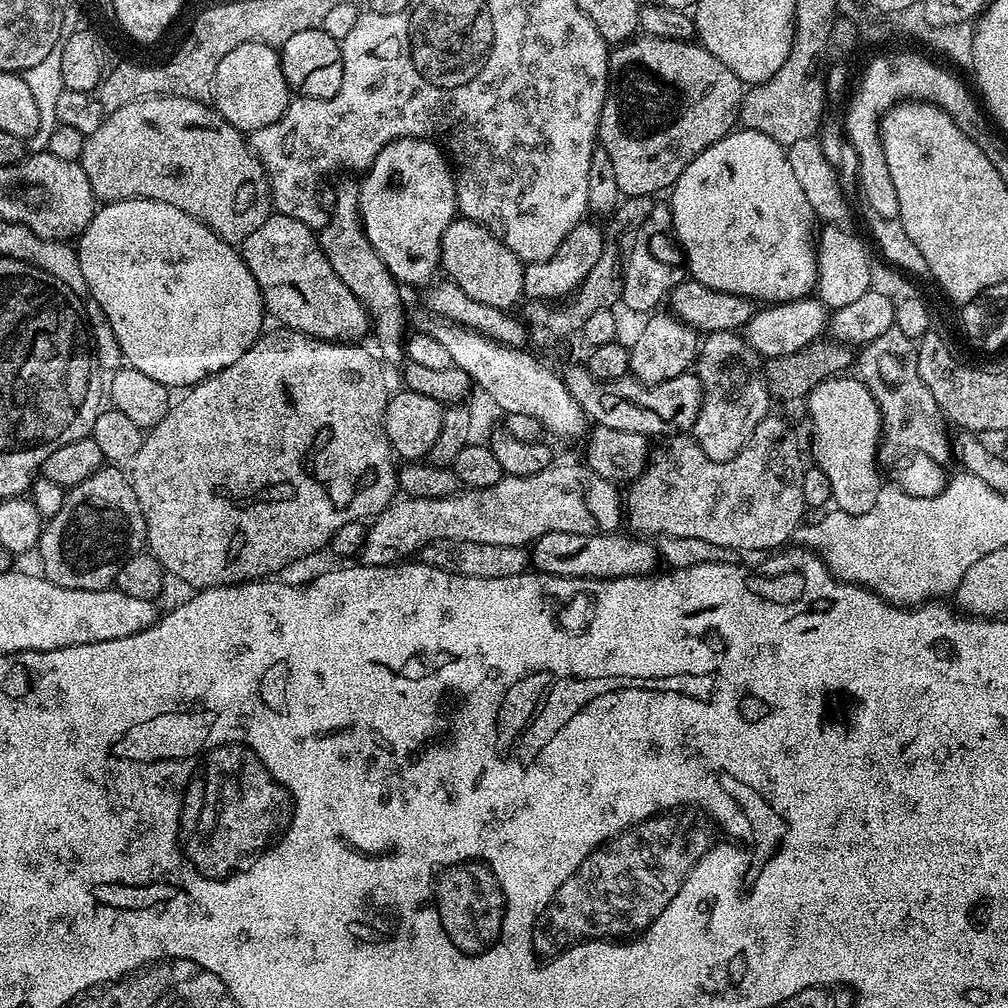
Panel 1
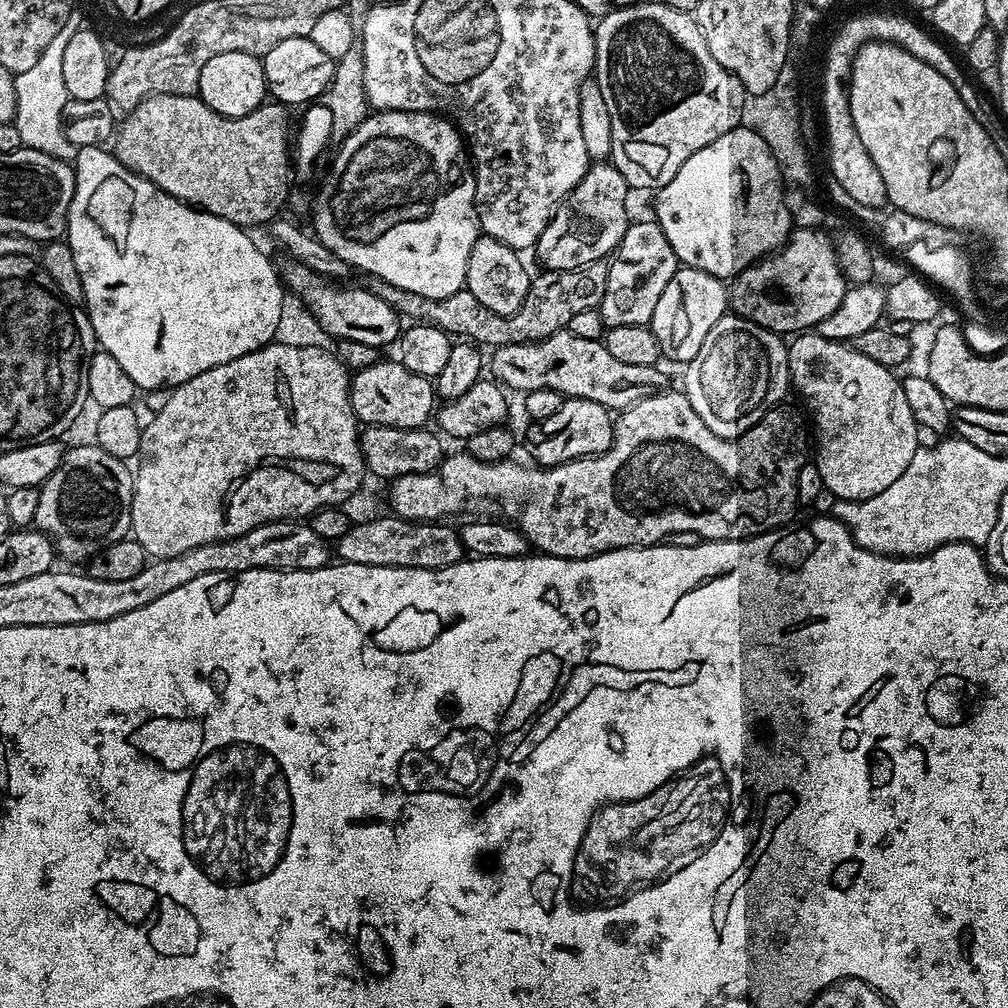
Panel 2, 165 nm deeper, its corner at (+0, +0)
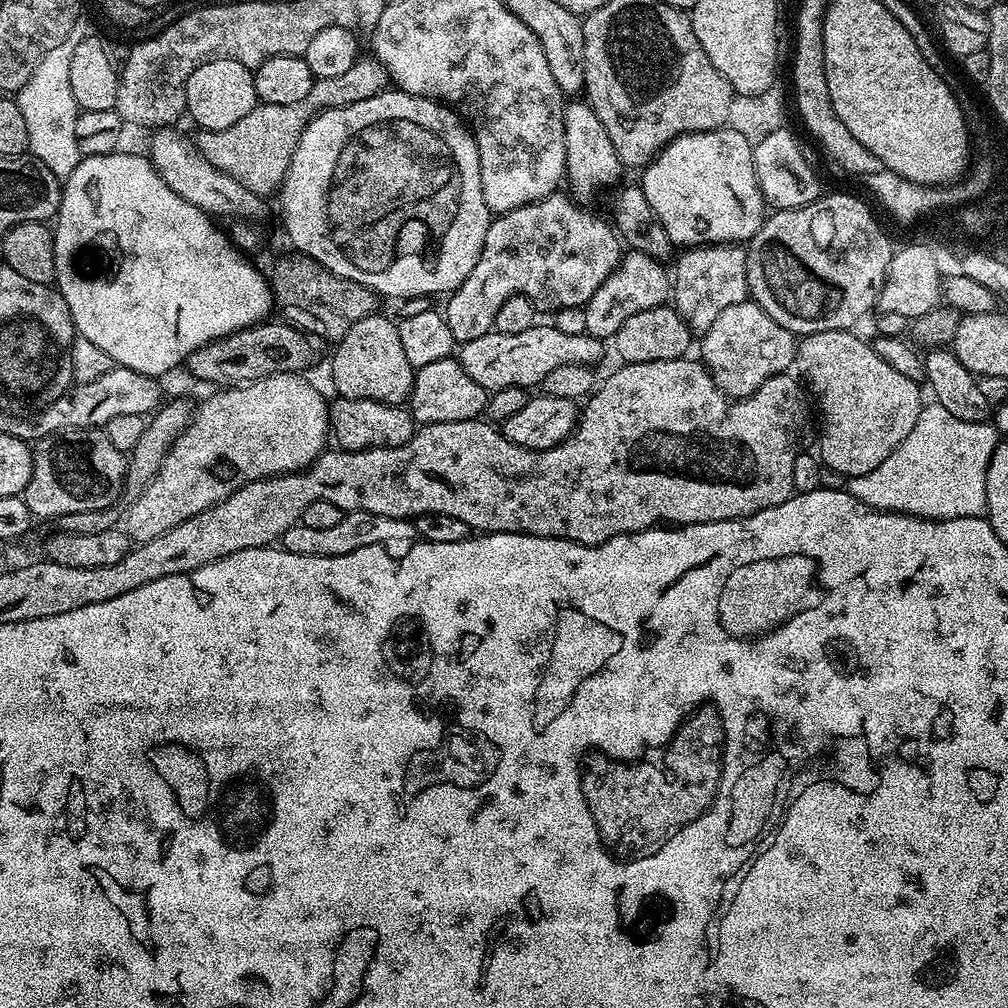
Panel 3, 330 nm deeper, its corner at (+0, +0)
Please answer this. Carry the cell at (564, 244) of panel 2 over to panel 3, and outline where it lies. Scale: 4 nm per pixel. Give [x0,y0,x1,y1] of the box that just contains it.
[564,98,622,202]

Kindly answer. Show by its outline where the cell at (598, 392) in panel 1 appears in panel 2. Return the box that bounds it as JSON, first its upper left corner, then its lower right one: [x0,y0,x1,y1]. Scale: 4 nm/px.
[490,330,665,410]

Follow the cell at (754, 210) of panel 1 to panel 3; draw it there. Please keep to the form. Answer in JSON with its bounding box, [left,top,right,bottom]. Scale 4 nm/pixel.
[638,126,766,249]

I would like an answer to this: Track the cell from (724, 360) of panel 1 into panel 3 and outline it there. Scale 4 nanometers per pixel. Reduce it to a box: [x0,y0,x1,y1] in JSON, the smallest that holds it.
[699,298,798,398]

